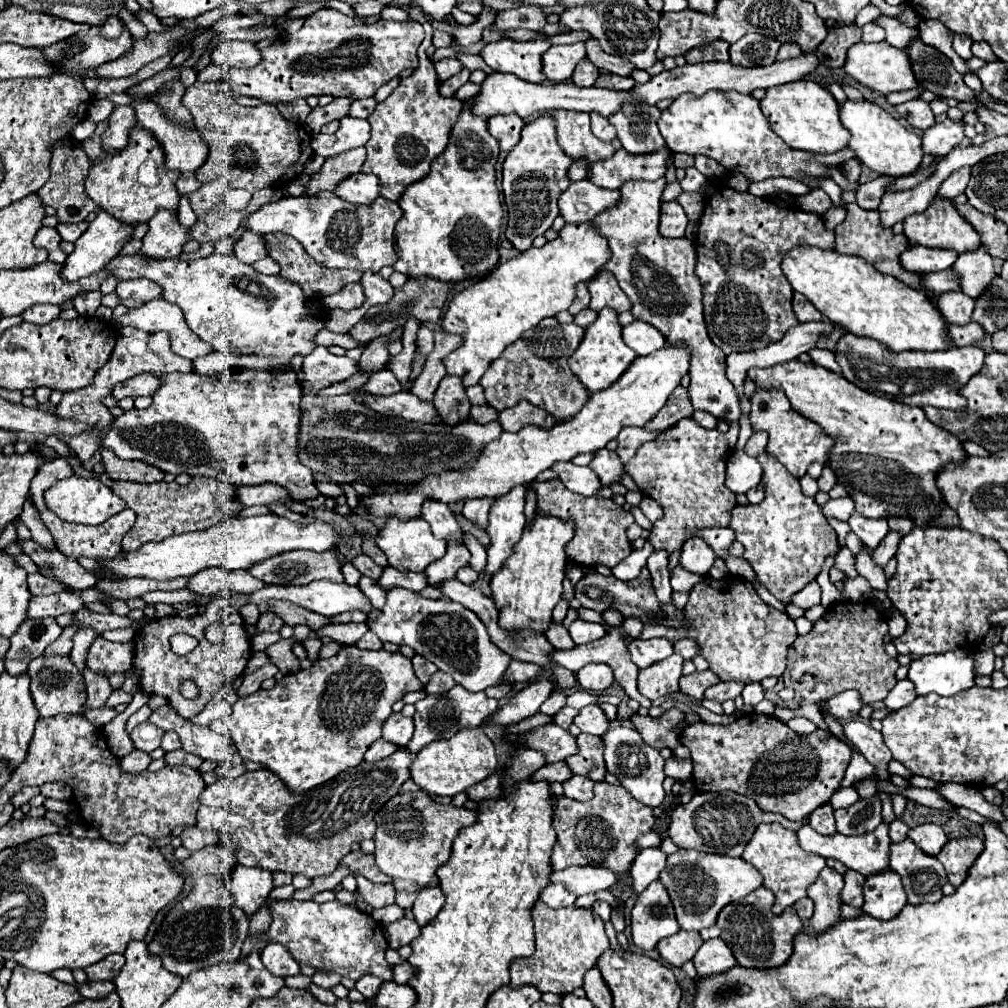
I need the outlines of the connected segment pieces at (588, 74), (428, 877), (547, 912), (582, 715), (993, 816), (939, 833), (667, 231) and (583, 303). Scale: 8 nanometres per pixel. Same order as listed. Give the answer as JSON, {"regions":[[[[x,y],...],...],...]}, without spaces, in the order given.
{"regions":[[[[583,60],[583,62],[575,68],[571,80],[573,80],[573,84],[577,84],[577,86],[593,86],[593,82],[595,82],[597,76],[599,76],[599,70],[597,70],[595,66],[591,66],[589,60]]],[[[423,790],[419,792],[403,792],[393,796],[377,814],[377,834],[375,834],[375,860],[377,866],[393,878],[397,888],[395,904],[401,908],[411,908],[417,894],[437,884],[435,870],[449,860],[451,846],[457,832],[463,826],[473,824],[477,818],[475,810],[457,808],[451,804],[437,804]]],[[[537,902],[533,908],[533,922],[535,922],[535,944],[537,950],[529,960],[517,960],[511,964],[511,988],[521,988],[521,986],[535,986],[539,992],[551,992],[551,994],[571,994],[575,988],[583,986],[583,976],[587,970],[591,970],[597,962],[597,958],[609,950],[609,938],[605,934],[603,928],[603,920],[591,910],[591,908],[577,908],[577,906],[569,906],[569,908],[559,908],[553,910],[543,902]]],[[[591,704],[585,706],[577,716],[575,716],[575,726],[581,732],[589,732],[593,736],[603,736],[609,728],[609,718],[605,716],[605,712],[601,710],[599,704]]],[[[945,782],[945,784],[939,784],[939,788],[941,788],[943,798],[947,798],[947,800],[949,800],[951,804],[955,804],[955,806],[965,806],[965,808],[969,808],[969,810],[975,810],[975,812],[979,812],[981,816],[985,816],[985,818],[989,818],[989,820],[993,820],[993,822],[1005,820],[1001,808],[989,804],[975,786]]],[[[927,824],[927,826],[917,826],[913,830],[909,830],[909,838],[917,844],[917,848],[929,856],[937,856],[941,852],[941,848],[947,842],[945,832],[935,826],[935,824]]],[[[663,202],[661,204],[661,218],[659,218],[659,234],[665,238],[683,238],[687,228],[685,210],[679,202]]],[[[581,282],[581,286],[577,288],[577,298],[575,298],[575,302],[571,304],[571,308],[569,308],[569,312],[575,316],[579,310],[583,310],[583,308],[587,308],[589,306],[589,296],[587,296],[587,284],[589,282]]]]}

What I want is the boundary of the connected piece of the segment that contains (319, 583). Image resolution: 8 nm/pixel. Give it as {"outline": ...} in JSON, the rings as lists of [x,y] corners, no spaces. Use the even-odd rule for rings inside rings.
{"outline":[[[315,580],[307,586],[267,586],[263,590],[249,594],[247,598],[243,598],[243,602],[253,602],[253,604],[267,602],[267,600],[287,600],[287,602],[293,602],[297,606],[303,606],[303,608],[317,612],[317,614],[323,614],[323,616],[337,616],[345,610],[365,610],[365,612],[371,610],[365,594],[357,586],[347,586],[345,582],[337,584],[331,580]]]}

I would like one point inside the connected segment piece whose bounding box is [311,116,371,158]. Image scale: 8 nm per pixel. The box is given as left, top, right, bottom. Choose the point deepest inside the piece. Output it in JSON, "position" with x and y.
{"position":[352,133]}

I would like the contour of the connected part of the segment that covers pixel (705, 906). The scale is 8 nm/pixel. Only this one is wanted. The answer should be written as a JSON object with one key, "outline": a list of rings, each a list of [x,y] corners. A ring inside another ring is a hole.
{"outline":[[[677,850],[675,854],[671,854],[659,878],[671,896],[681,930],[697,930],[697,932],[713,926],[723,906],[763,886],[763,876],[759,874],[759,870],[749,862],[745,862],[743,858],[707,854],[697,850]]]}

